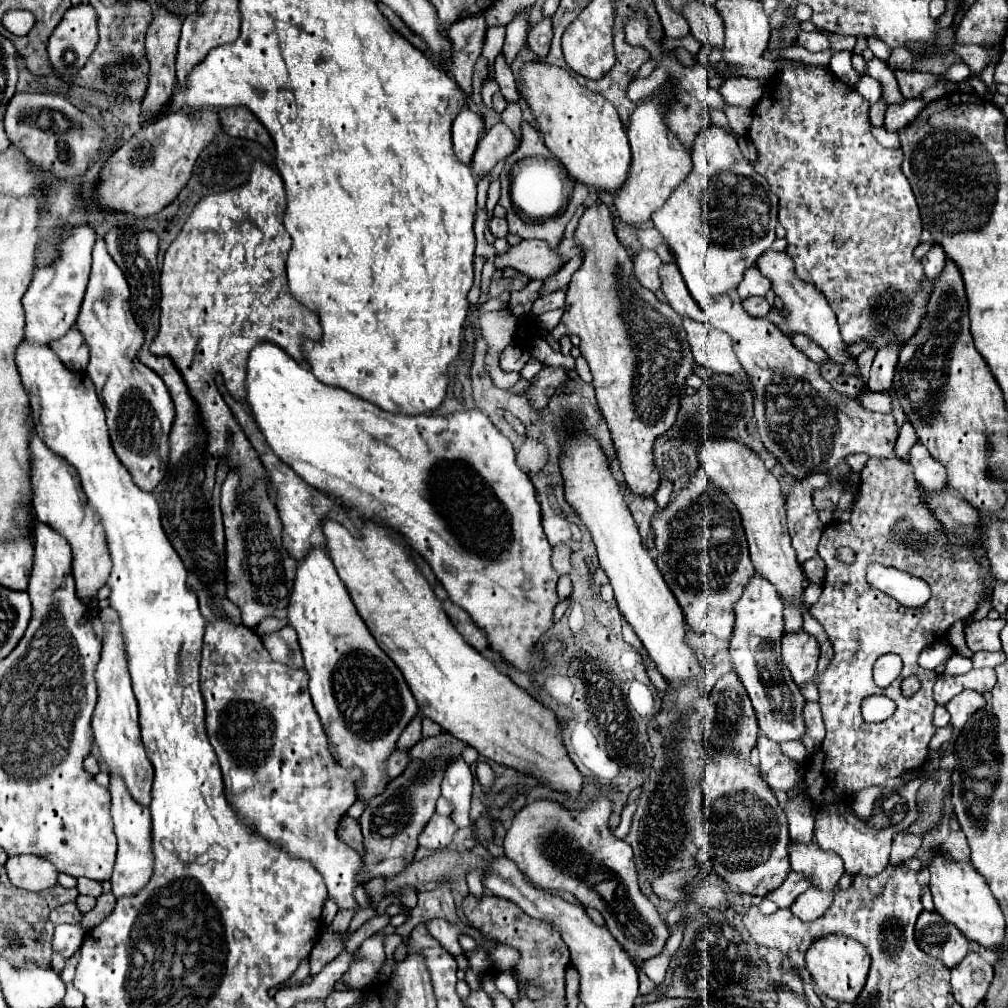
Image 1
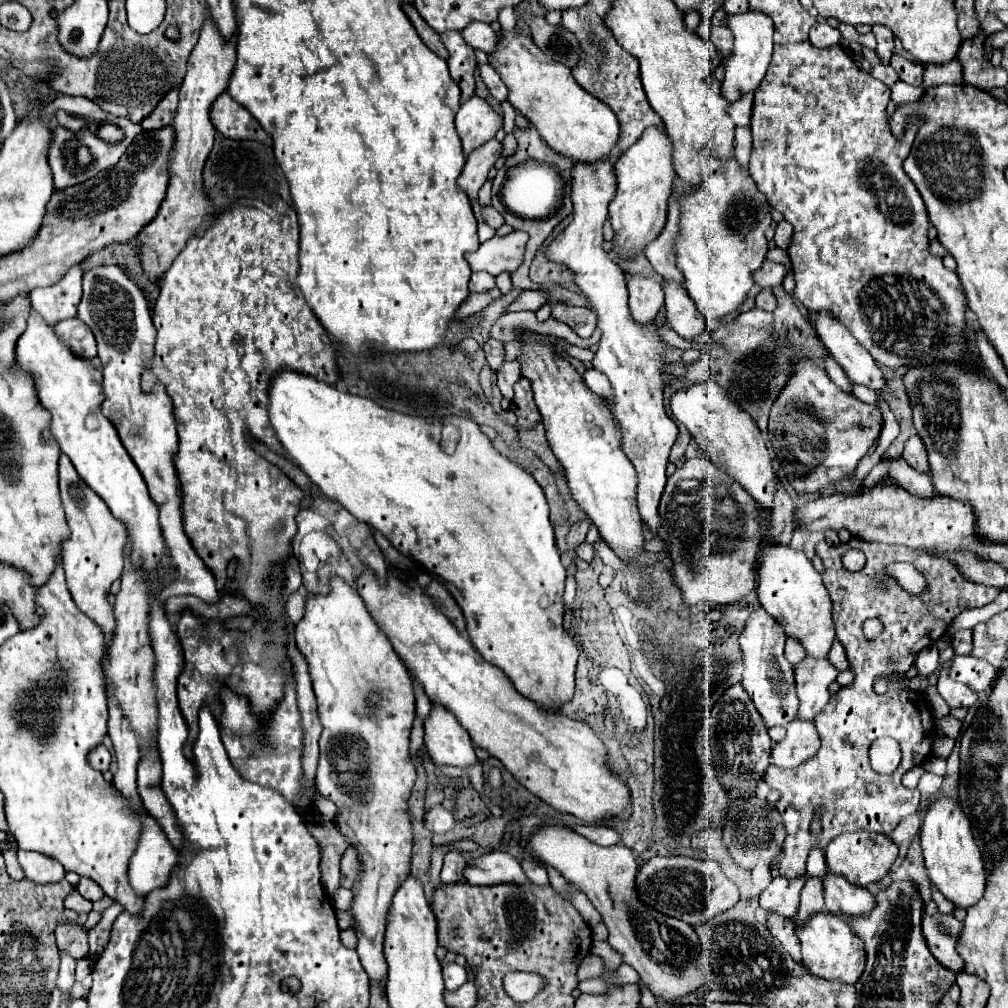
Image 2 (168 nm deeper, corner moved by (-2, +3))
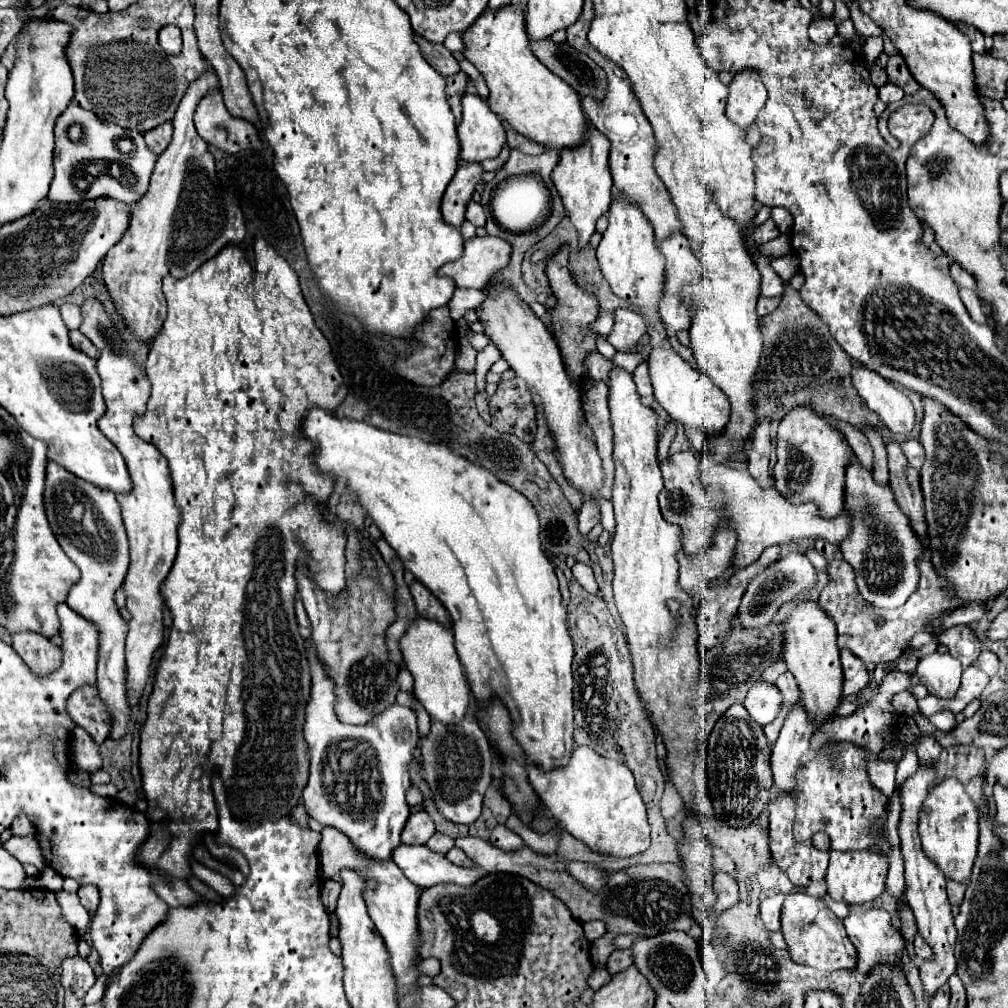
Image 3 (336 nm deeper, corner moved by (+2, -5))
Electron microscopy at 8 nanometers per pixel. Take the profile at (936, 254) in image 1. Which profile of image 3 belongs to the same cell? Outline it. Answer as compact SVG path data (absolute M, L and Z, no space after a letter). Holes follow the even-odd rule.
M951 264L951 278L953 278L953 282L955 282L957 286L961 286L961 288L971 288L971 290L977 288L977 286L975 286L975 280L973 280L961 266L957 266L957 264Z

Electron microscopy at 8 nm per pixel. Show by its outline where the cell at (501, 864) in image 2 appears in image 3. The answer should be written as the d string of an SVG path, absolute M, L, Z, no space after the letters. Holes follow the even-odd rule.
M405 846L393 852L393 862L401 868L401 872L419 888L431 888L435 884L459 884L473 886L477 880L485 876L483 868L463 868L451 864L443 854L431 852L427 846Z

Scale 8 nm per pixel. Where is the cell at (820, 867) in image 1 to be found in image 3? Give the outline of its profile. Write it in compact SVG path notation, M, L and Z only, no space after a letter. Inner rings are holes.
M849 906L849 914L843 918L843 926L847 930L849 940L855 944L857 952L859 952L859 962L857 962L857 970L865 976L877 962L885 960L885 962L895 962L899 960L899 954L905 946L905 940L901 938L899 930L893 928L891 924L891 914L881 910L881 908L869 908L869 906Z

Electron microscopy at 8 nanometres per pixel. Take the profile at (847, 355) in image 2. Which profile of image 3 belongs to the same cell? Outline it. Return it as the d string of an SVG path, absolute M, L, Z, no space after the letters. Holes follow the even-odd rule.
M853 362L851 380L869 410L879 414L891 432L909 434L915 424L915 410L909 398L877 372Z

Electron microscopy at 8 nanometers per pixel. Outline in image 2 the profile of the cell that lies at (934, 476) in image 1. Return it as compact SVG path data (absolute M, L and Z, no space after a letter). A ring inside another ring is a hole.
M915 434L907 440L905 450L903 450L903 460L907 464L911 464L915 470L919 472L927 472L929 470L929 462L927 462L927 452L925 452L925 444L923 440Z

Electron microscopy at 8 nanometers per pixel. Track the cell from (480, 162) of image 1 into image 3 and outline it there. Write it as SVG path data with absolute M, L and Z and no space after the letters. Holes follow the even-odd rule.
M479 162L465 164L457 170L457 174L453 176L453 180L447 186L447 192L445 192L443 204L441 204L441 214L445 216L445 222L449 222L457 228L465 222L465 210L471 202L475 186L481 182L483 172L485 170Z

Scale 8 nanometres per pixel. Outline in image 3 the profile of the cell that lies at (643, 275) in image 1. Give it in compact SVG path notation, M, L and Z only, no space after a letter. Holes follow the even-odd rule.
M619 308L615 312L615 326L607 340L615 346L615 350L627 352L633 344L641 340L641 336L647 330L647 322L639 312L633 312L631 308Z

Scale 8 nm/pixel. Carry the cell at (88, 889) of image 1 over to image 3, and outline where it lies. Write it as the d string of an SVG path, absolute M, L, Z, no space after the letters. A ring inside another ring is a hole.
M91 884L81 886L79 892L77 892L77 896L79 896L81 904L83 904L89 912L95 912L95 910L97 910L97 906L99 906L99 890L97 890L95 886L91 886Z

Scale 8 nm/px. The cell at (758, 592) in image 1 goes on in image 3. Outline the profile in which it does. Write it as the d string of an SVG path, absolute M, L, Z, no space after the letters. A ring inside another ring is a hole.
M757 680L751 686L743 706L747 708L747 712L757 724L765 726L779 716L781 706L783 706L783 696L775 684L767 680Z

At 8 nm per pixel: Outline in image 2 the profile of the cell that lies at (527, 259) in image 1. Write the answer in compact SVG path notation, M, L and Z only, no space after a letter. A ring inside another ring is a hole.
M511 232L507 236L493 236L491 240L479 244L475 252L465 254L473 272L489 272L497 276L501 272L513 272L523 262L523 252L527 244L525 232Z

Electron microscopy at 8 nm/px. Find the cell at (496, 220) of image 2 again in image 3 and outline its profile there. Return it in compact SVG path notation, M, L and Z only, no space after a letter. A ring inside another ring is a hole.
M471 202L469 204L469 210L467 210L467 220L475 226L475 228L485 228L485 212L481 208L481 204L477 202Z

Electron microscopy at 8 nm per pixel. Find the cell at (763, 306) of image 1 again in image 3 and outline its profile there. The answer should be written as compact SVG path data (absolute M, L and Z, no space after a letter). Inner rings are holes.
M760 296L757 301L756 311L760 318L767 316L767 314L771 314L775 308L777 308L777 304L780 304L781 297L765 297Z

